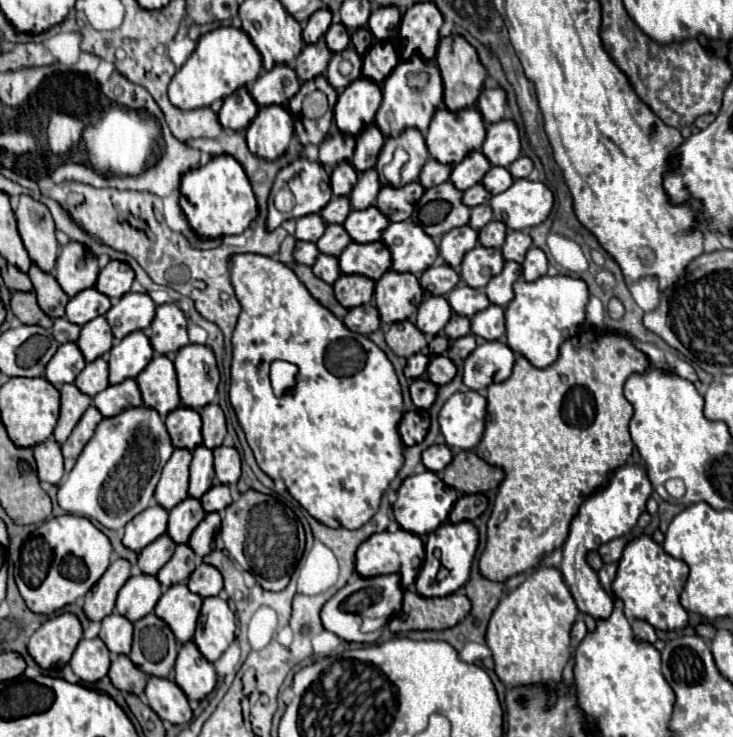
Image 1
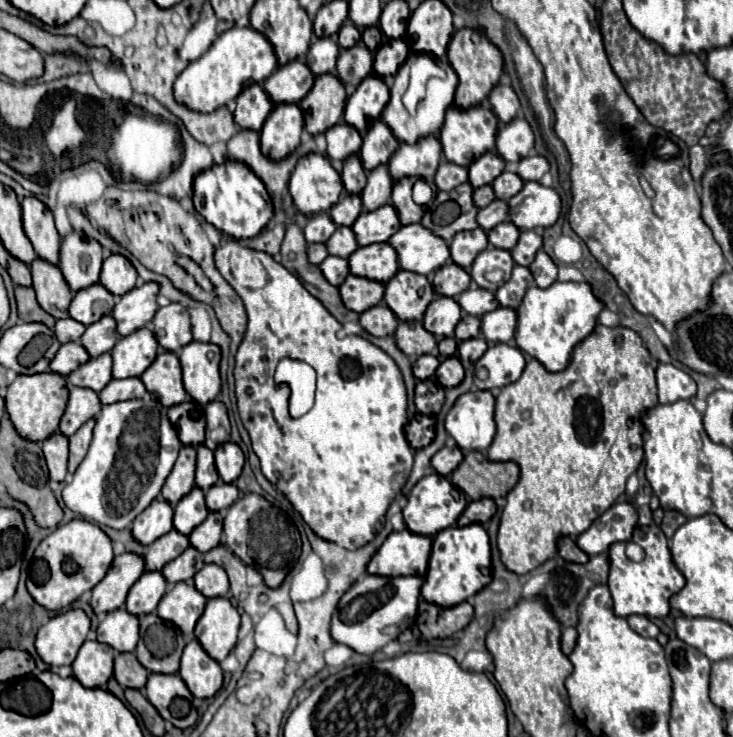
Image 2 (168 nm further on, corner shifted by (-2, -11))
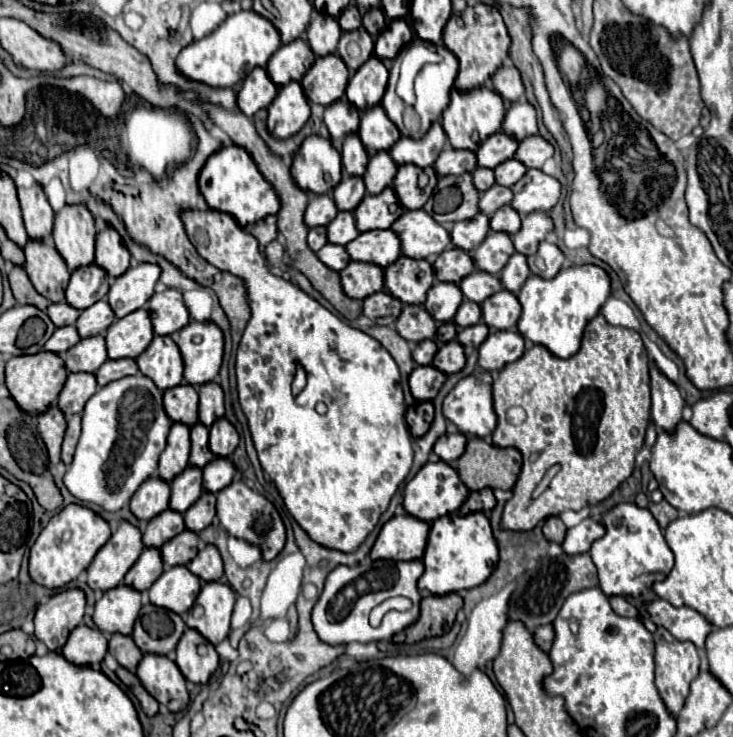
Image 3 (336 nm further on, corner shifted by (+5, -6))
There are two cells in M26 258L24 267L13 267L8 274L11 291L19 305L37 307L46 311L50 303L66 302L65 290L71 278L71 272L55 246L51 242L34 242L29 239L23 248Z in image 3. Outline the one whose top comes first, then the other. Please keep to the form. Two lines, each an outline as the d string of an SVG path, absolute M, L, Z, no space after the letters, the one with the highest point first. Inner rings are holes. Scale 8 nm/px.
M29 239L23 248L26 258L24 269L34 290L50 303L66 302L65 290L71 272L51 242L34 242Z
M13 267L12 271L8 274L9 284L11 291L19 305L29 305L37 307L41 311L46 311L49 307L49 300L39 295L33 288L29 276L26 275L24 267Z

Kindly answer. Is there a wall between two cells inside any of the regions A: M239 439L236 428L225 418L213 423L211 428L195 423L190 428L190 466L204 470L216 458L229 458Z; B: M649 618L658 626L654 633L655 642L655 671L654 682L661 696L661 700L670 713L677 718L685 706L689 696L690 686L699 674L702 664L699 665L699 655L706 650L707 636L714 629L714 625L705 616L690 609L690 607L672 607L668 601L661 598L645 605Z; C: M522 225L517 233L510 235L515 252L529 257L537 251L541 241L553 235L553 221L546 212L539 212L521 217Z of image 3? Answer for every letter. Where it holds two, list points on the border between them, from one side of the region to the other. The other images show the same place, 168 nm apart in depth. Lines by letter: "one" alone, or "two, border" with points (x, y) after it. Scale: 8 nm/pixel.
A: two, border (210, 428), (208, 430), (207, 443), (208, 449), (215, 458)
B: two, border (658, 627), (663, 626), (679, 640), (690, 641), (701, 651)
C: one

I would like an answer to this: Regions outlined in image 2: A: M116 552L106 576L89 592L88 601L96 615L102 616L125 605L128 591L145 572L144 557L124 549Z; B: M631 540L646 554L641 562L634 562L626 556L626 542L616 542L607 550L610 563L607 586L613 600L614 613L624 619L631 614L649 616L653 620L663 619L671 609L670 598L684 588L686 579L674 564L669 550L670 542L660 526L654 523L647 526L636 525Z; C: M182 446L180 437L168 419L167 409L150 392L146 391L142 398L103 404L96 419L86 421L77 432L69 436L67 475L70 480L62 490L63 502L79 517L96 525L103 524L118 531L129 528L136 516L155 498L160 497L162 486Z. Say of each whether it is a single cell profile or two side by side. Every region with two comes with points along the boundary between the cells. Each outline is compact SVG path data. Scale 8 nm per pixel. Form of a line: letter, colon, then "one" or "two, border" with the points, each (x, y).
A: one
B: one
C: two, border (95, 419), (87, 451), (71, 478)

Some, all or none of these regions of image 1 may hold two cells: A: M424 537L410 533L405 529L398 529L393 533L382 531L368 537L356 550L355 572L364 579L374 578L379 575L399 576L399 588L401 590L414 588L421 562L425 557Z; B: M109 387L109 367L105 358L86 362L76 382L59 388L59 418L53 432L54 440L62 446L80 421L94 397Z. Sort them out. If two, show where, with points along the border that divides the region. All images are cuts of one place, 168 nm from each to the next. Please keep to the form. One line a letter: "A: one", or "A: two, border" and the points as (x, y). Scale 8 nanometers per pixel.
A: one
B: two, border (73, 384), (83, 392), (92, 400)

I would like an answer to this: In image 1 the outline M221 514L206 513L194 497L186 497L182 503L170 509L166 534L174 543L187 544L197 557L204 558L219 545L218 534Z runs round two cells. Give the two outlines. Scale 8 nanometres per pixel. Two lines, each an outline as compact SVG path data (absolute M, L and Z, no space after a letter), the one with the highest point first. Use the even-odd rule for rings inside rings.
M188 496L182 503L170 509L166 534L174 543L188 544L191 533L206 515L200 501Z
M207 513L198 527L191 533L187 545L194 550L194 554L197 554L197 557L204 558L209 553L219 549L219 545L214 545L214 541L217 541L218 544L221 516L219 513Z

